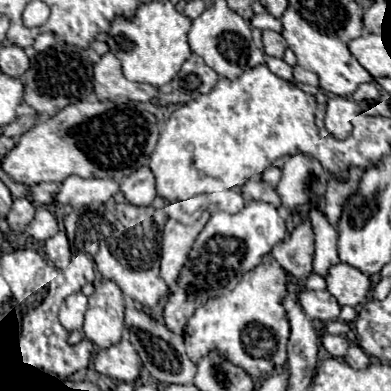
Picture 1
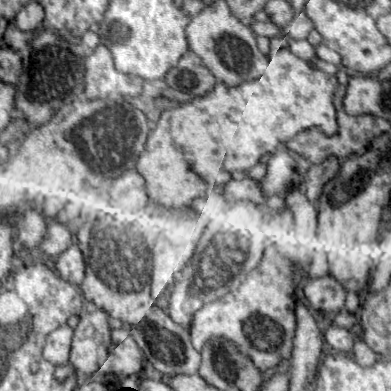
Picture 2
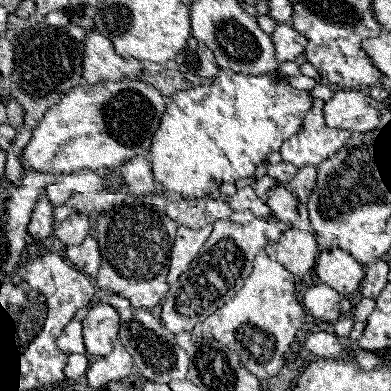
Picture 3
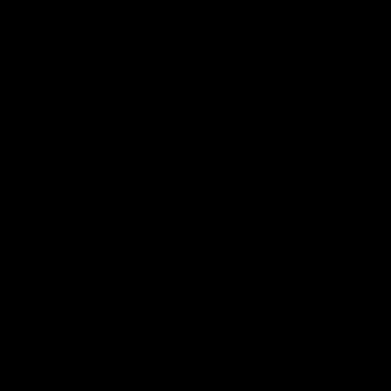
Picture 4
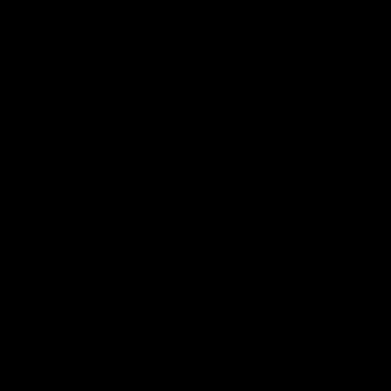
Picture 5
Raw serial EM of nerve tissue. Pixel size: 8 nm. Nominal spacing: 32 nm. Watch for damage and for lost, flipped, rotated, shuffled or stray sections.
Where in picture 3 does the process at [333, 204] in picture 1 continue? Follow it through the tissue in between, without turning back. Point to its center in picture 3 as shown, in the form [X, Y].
[306, 180]

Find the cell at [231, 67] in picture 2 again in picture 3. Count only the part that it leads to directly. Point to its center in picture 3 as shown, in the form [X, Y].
[231, 34]

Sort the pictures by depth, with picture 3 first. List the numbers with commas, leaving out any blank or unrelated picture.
3, 2, 1

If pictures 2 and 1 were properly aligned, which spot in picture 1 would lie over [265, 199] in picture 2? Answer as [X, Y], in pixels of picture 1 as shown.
[285, 205]

